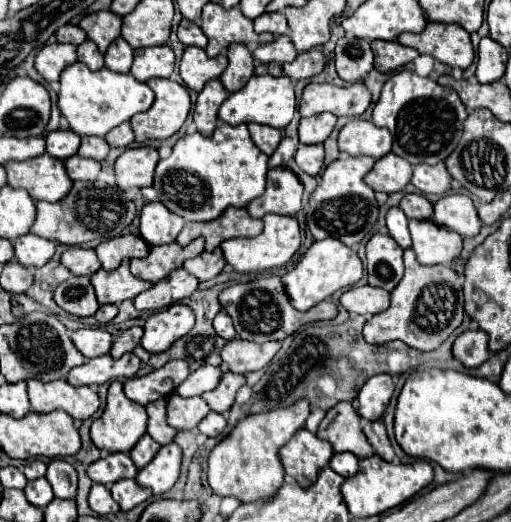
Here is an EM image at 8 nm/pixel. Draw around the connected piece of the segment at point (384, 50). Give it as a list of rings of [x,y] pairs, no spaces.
[[[371,41],[371,49],[375,53],[375,69],[381,73],[391,73],[419,55],[417,49],[405,47],[399,41]]]

